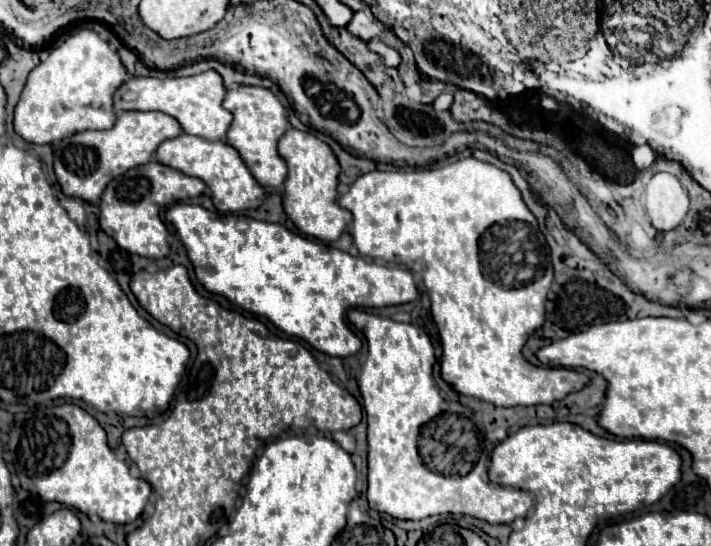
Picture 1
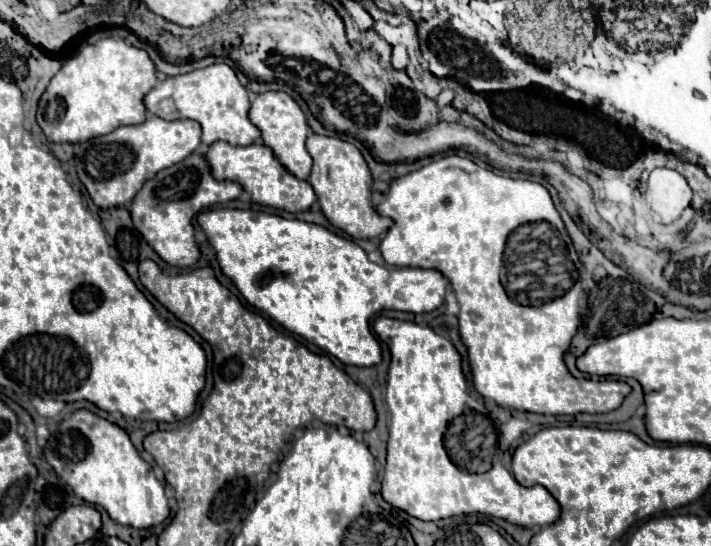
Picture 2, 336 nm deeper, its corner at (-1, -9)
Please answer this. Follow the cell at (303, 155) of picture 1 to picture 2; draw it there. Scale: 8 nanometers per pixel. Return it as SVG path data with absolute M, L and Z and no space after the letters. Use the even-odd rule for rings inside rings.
M311 134L307 138L307 152L313 158L313 170L309 182L319 198L323 214L333 226L353 238L377 238L393 226L391 218L383 218L371 204L371 172L361 150L341 138Z

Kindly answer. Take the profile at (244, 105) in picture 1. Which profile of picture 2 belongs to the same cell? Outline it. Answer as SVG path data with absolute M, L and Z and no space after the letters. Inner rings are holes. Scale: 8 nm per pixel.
M265 92L265 94L259 94L255 98L255 102L251 104L249 116L251 116L251 122L261 130L263 142L273 148L273 152L281 160L281 164L291 174L295 174L297 178L307 180L309 174L311 174L313 160L311 160L309 152L305 150L305 140L307 140L307 134L309 134L309 126L307 126L307 116L299 108L299 104L285 92Z

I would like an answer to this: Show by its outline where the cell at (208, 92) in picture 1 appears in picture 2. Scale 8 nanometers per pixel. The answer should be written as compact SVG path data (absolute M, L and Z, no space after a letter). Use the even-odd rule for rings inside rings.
M213 64L187 74L169 76L145 96L145 106L151 114L163 120L189 118L199 122L203 128L201 142L205 146L211 146L217 140L233 146L249 146L261 138L259 128L249 120L249 90L237 80L233 68L227 64Z

